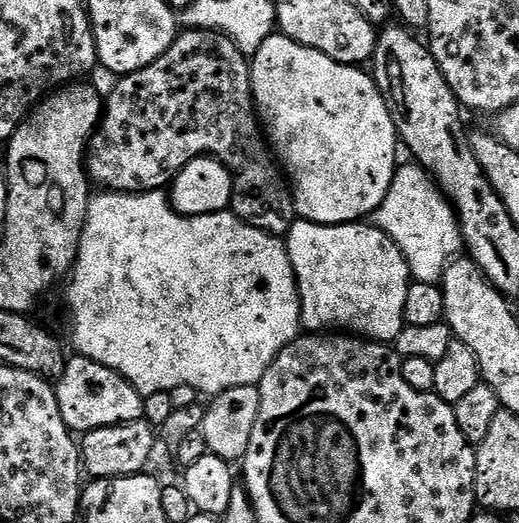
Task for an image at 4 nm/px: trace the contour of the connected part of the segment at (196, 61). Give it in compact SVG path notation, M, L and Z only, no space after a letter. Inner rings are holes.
M186 28L184 31L178 32L176 39L171 43L171 47L167 47L167 51L163 51L163 55L159 55L159 59L155 59L155 63L151 63L134 73L124 74L118 80L116 87L107 95L99 126L99 133L105 136L105 145L97 145L94 149L92 146L87 153L87 176L90 182L94 186L101 185L97 187L100 187L102 190L112 191L114 193L151 193L161 191L172 182L177 172L183 167L187 167L187 163L191 163L191 159L195 159L196 157L214 157L224 163L227 171L231 171L231 175L233 176L233 203L231 211L235 216L243 223L247 223L264 233L274 235L288 234L294 221L298 220L297 208L293 202L293 190L276 156L271 152L270 142L263 132L263 125L259 120L259 110L253 99L253 88L251 87L251 79L249 78L250 64L250 58L242 54L232 38L225 33L218 33L215 30L191 28Z

